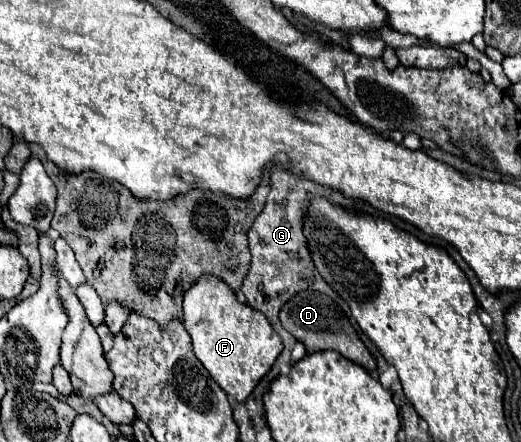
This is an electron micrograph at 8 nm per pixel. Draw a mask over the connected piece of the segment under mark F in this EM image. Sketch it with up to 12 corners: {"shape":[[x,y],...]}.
{"shape":[[213,276],[185,292],[195,356],[245,402],[281,354],[265,314]]}

